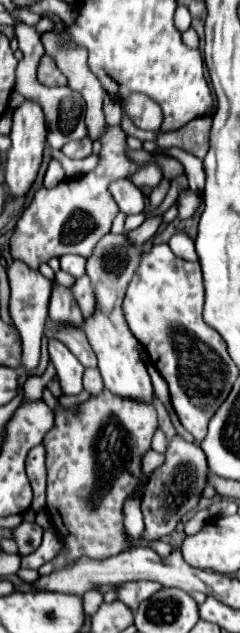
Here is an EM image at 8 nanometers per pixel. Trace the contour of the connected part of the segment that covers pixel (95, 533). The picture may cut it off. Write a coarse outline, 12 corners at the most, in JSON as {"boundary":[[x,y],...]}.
{"boundary":[[110,390],[56,412],[44,438],[62,552],[128,550],[154,404]]}

